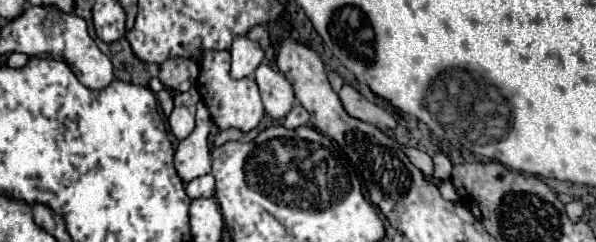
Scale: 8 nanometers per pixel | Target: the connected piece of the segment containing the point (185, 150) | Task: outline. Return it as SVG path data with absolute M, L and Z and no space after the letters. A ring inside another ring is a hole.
M204 101L196 107L196 129L176 147L176 171L182 181L192 181L210 173L210 149L208 149L208 133L212 127L212 119Z

